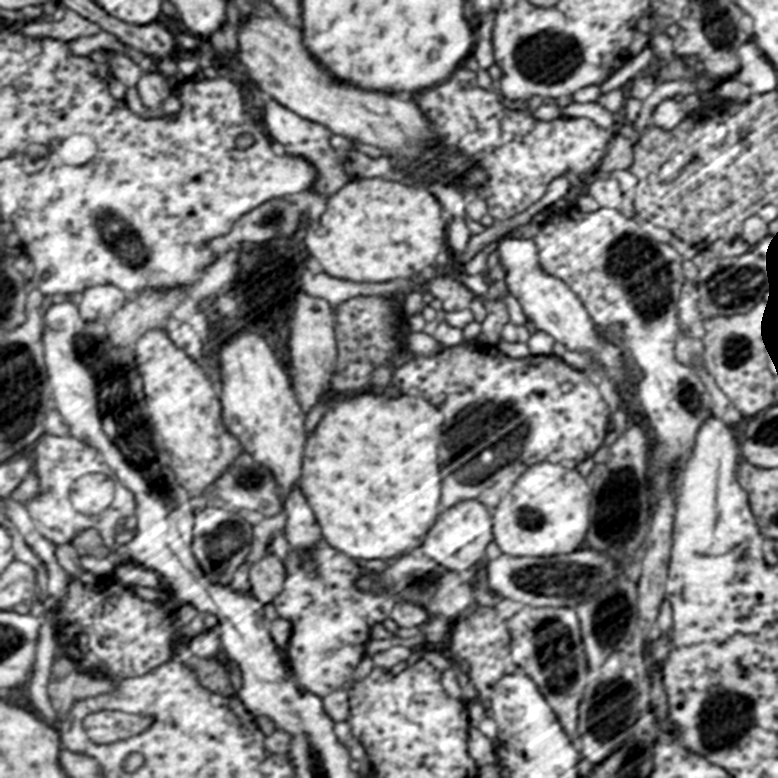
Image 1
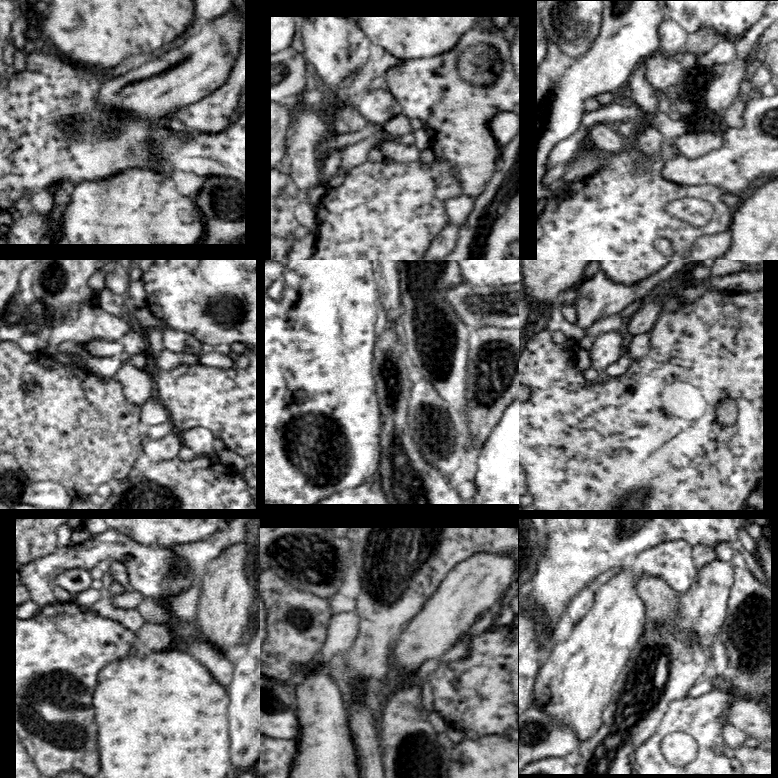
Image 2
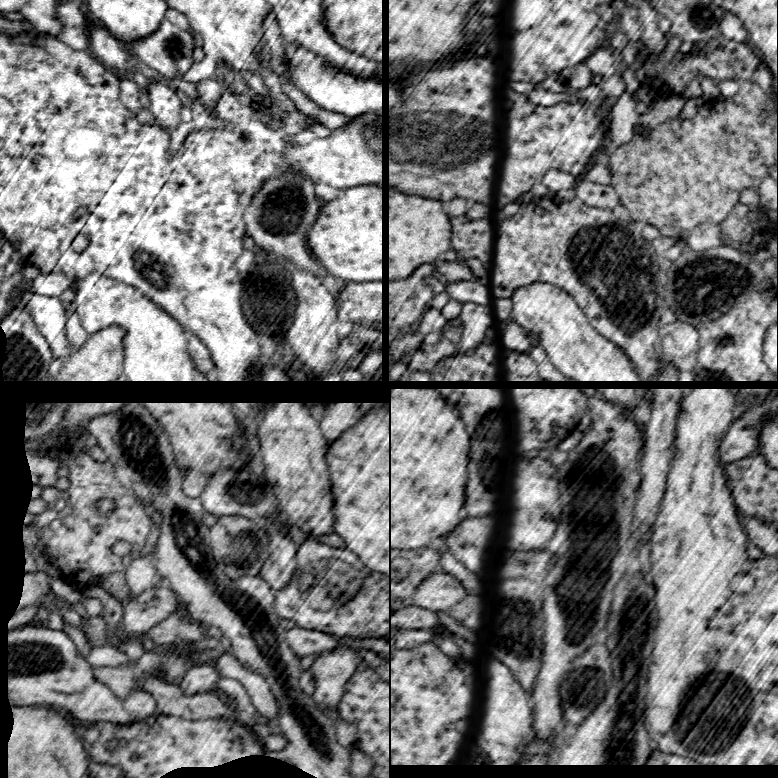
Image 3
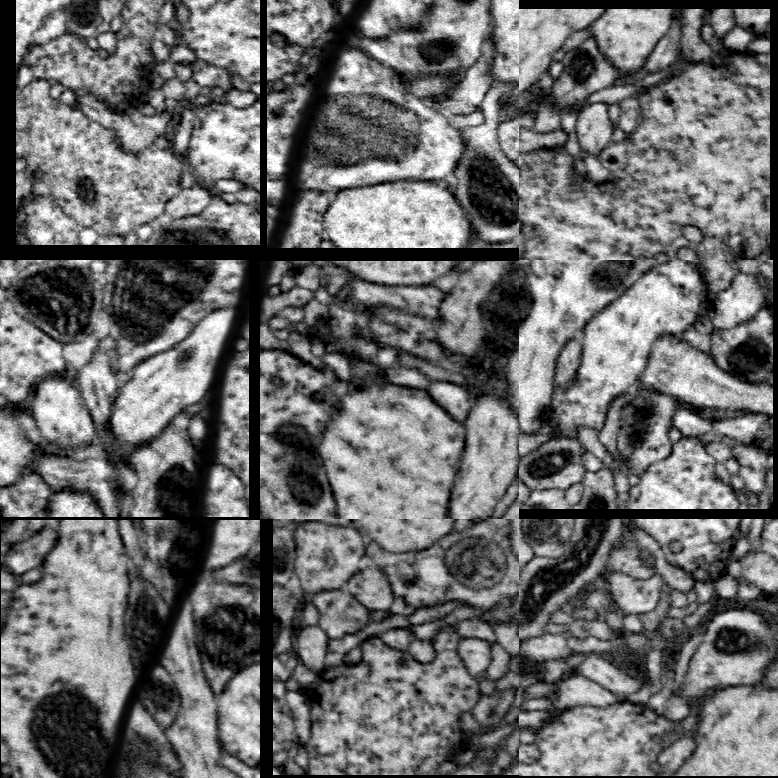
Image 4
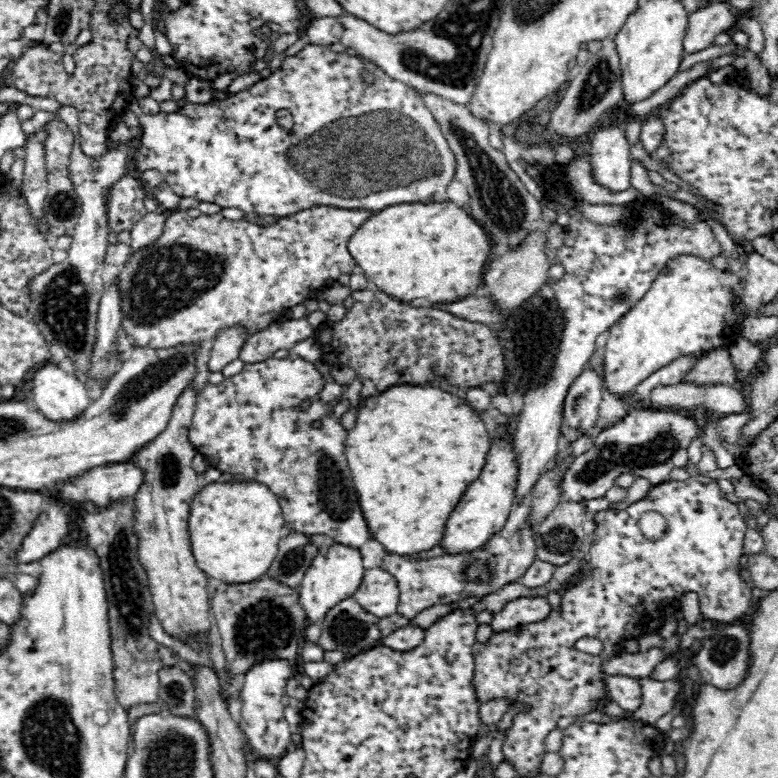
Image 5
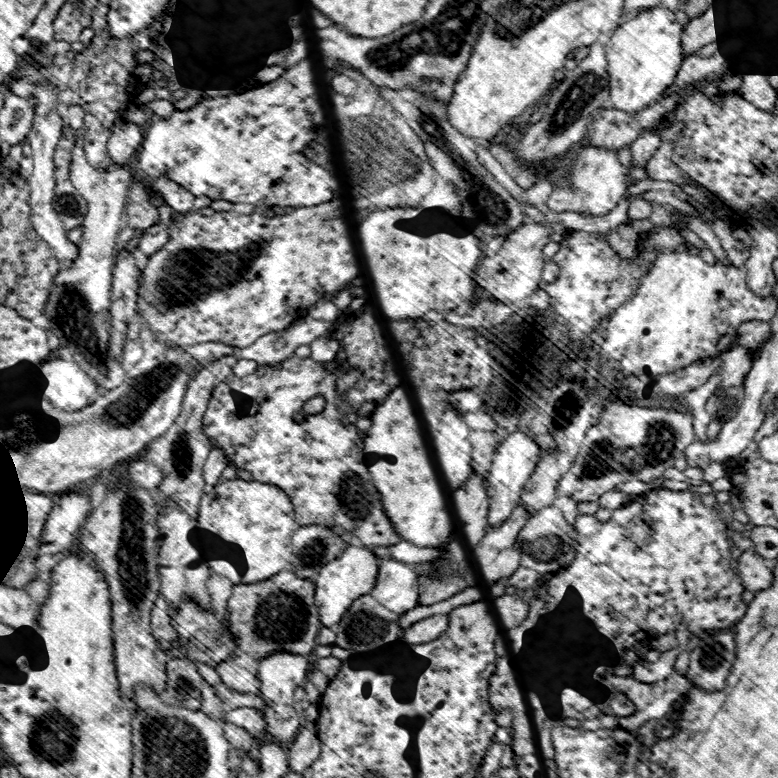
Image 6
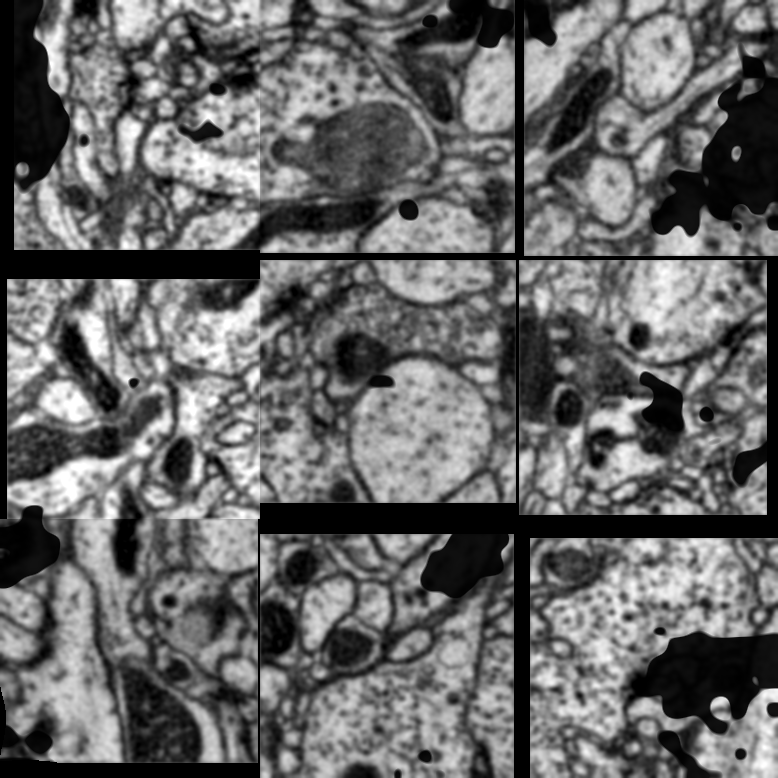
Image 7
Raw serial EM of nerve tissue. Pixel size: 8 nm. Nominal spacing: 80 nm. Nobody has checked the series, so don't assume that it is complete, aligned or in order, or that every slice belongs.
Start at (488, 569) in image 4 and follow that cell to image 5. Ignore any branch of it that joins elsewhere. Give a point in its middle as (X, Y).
(439, 581)

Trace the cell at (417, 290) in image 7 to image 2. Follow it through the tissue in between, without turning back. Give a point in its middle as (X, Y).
(138, 221)

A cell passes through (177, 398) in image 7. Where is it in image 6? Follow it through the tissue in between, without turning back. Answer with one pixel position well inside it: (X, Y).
(181, 451)

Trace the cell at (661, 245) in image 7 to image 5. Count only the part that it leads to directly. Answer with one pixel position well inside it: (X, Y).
(694, 307)

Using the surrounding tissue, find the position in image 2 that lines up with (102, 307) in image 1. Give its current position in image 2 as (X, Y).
(667, 562)

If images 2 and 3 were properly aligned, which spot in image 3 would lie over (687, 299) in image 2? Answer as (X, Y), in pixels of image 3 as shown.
(76, 41)

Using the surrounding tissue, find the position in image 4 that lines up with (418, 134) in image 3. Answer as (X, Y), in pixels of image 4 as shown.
(359, 121)

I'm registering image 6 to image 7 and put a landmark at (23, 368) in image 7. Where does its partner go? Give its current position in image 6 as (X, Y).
(23, 346)

